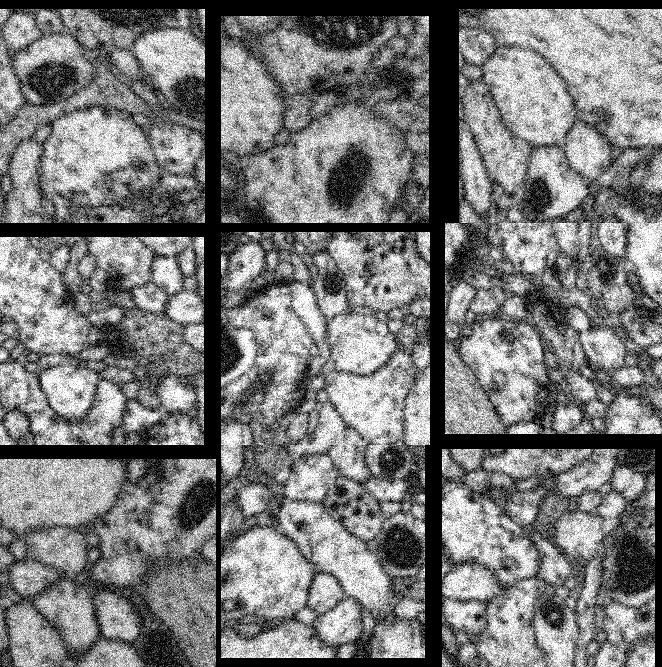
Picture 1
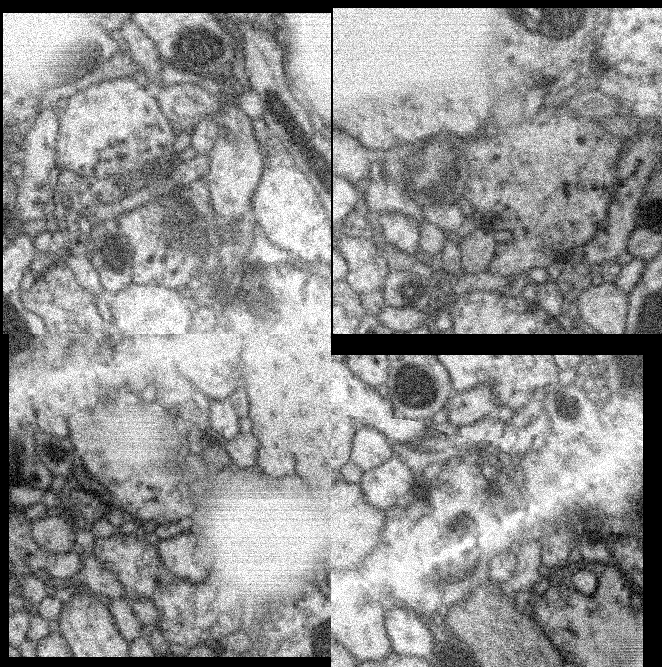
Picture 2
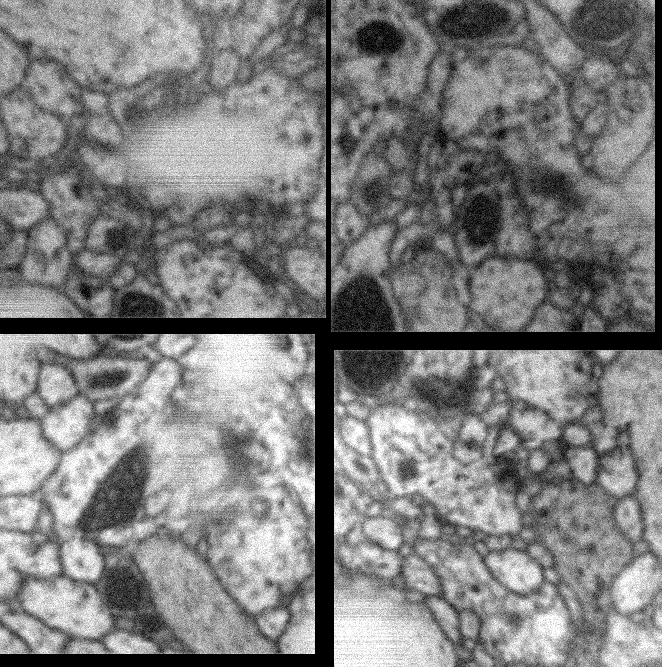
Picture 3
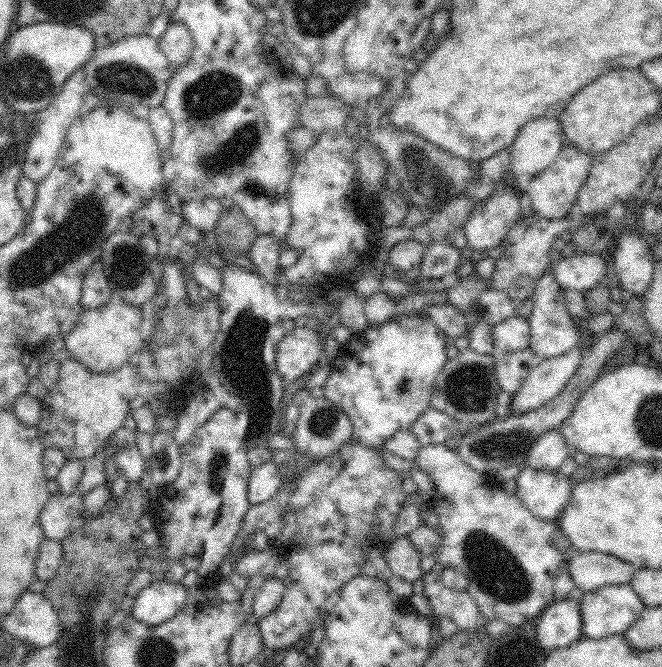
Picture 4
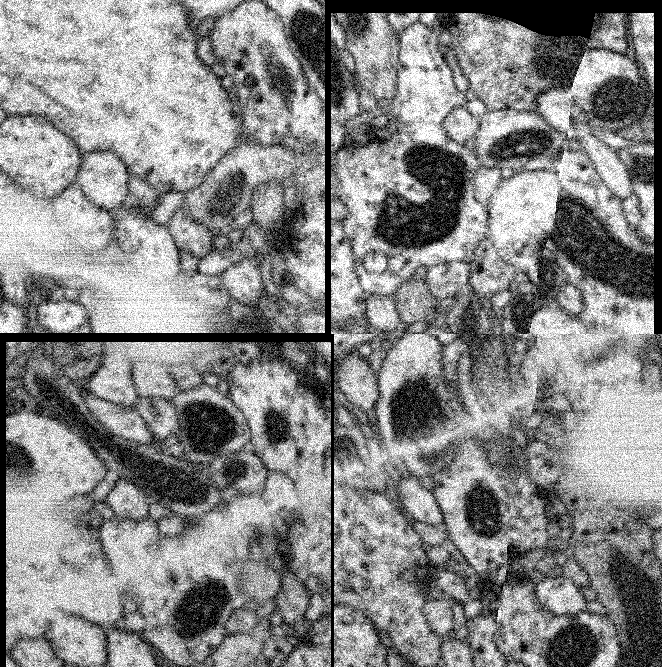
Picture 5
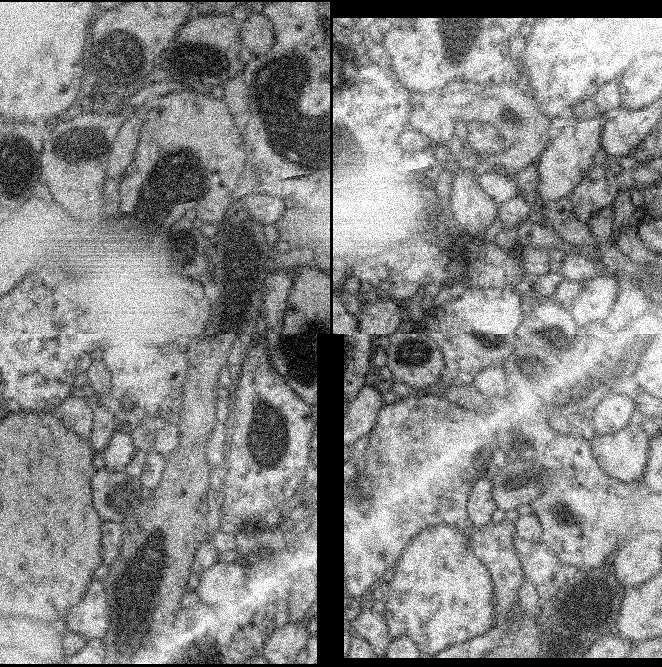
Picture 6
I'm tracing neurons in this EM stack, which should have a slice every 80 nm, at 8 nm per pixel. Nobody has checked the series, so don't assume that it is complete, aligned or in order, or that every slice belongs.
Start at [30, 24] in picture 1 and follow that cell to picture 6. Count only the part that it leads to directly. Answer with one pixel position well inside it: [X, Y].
[255, 33]

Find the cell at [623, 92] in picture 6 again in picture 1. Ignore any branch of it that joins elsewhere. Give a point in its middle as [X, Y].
[592, 157]

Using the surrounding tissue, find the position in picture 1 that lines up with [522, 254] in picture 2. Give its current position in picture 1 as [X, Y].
[504, 464]

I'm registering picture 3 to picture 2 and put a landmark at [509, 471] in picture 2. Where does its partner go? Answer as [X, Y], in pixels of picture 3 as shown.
[196, 388]

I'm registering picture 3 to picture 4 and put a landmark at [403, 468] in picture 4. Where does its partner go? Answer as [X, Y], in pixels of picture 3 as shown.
[198, 377]

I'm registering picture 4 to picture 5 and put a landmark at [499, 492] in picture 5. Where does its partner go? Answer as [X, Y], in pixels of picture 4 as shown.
[204, 445]

